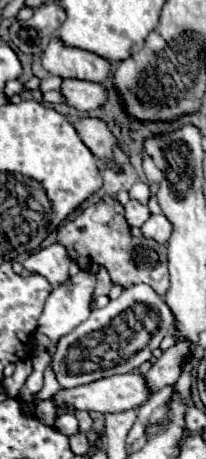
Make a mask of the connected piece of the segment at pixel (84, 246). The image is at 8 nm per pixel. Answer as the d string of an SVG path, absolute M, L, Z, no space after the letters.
M107 198L95 206L85 208L73 220L65 220L59 230L59 244L63 244L71 258L77 260L81 270L97 272L99 266L105 266L111 274L111 280L129 288L131 284L145 282L149 284L159 296L169 290L169 272L167 272L167 256L165 246L147 240L147 238L133 238L129 234L129 224L123 218L123 206L115 198Z

